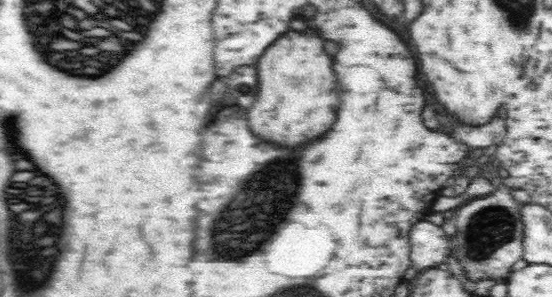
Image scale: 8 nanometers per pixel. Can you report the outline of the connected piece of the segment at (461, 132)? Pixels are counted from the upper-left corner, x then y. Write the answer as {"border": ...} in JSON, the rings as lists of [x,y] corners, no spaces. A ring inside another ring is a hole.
{"border":[[[494,118],[488,124],[481,127],[456,127],[454,136],[462,144],[472,148],[485,148],[492,151],[506,139],[507,128],[504,119]]]}

